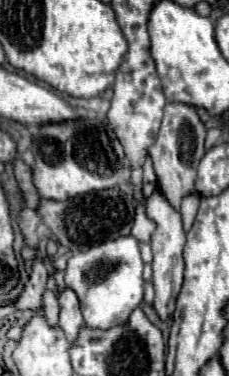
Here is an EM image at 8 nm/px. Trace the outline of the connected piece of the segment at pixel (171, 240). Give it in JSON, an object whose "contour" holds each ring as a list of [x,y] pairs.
{"contour":[[[155,189],[153,195],[145,203],[145,213],[147,217],[155,223],[155,231],[151,235],[151,251],[153,251],[153,287],[155,287],[155,301],[153,307],[159,313],[161,319],[167,319],[173,315],[173,305],[177,299],[177,293],[181,289],[183,281],[183,247],[185,247],[185,231],[183,231],[183,221],[181,213],[165,199],[165,195]]]}

